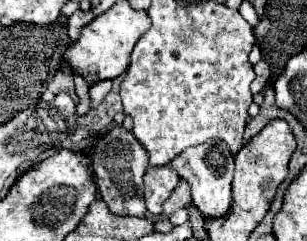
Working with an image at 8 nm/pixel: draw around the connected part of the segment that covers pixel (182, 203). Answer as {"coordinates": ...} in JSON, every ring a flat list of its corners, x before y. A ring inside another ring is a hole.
{"coordinates":[[180,181,180,185,172,191,170,199,162,207,162,219,168,219,174,211,186,207,188,203,192,203,192,199,190,199,190,187,188,187,186,181]]}

